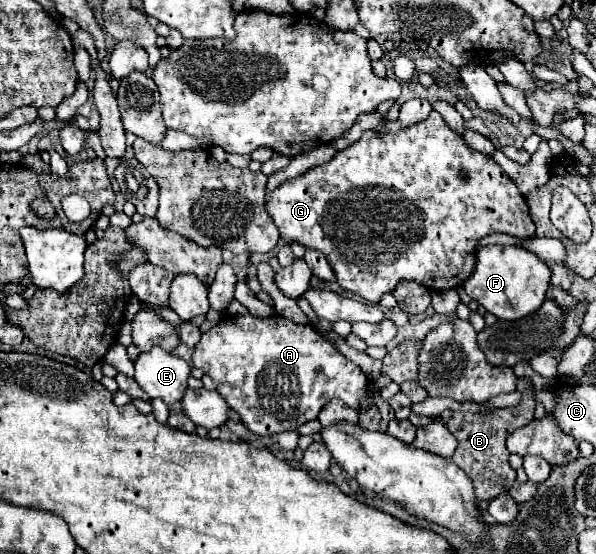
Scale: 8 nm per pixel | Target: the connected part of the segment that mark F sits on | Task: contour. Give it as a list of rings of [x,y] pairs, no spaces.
[[[489,244],[477,250],[477,262],[473,274],[465,280],[465,292],[477,300],[487,312],[499,320],[517,320],[533,314],[545,300],[549,288],[551,270],[535,254],[523,250],[521,246],[499,246]]]

